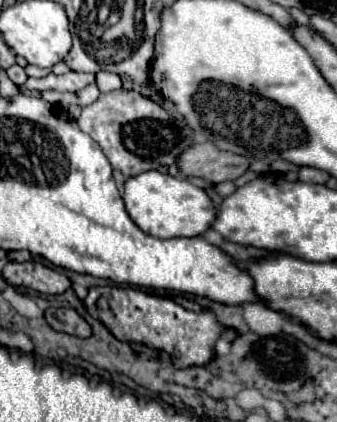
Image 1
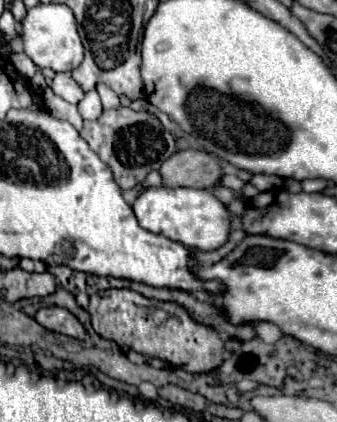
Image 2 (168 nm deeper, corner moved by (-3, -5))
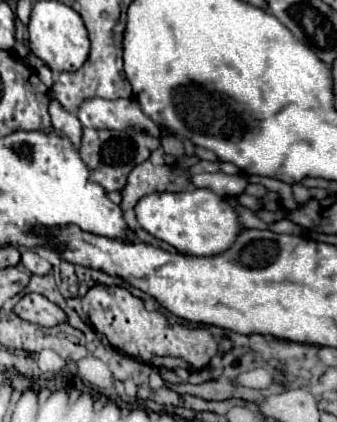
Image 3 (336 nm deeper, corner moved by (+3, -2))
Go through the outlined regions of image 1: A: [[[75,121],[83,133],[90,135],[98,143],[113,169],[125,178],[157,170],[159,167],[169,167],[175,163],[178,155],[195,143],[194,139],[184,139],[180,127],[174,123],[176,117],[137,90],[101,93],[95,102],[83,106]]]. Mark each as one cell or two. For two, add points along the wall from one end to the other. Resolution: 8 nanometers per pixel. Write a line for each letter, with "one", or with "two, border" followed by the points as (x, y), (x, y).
A: one

